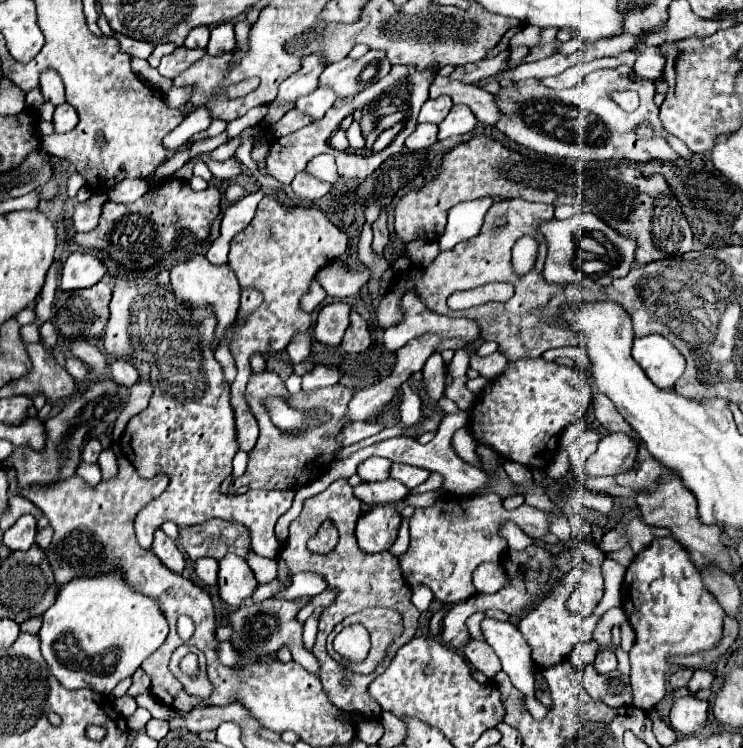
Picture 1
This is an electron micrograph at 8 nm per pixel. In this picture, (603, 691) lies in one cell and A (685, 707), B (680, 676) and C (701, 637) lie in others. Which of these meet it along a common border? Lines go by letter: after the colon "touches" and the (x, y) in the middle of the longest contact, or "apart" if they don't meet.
A: apart
B: apart
C: touches (631, 689)

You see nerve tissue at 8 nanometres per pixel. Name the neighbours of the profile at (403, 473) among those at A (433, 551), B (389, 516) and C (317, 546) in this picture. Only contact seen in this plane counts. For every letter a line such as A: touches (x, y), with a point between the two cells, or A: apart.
A: apart
B: apart
C: apart

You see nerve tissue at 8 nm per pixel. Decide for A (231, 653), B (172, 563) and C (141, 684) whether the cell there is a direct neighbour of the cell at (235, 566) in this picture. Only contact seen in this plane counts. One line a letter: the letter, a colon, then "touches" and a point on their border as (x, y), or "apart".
A: apart
B: apart
C: apart

